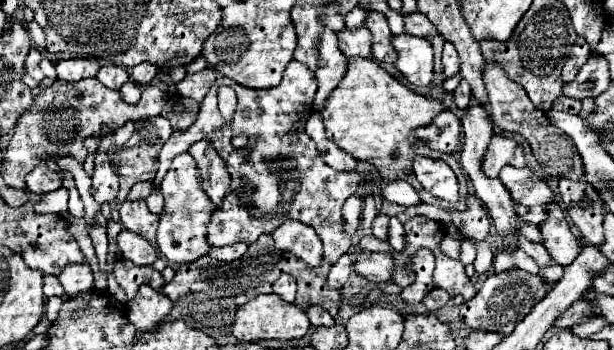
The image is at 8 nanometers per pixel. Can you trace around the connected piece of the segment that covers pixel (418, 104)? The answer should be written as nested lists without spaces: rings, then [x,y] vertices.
[[[361,57],[361,59],[349,59],[347,71],[341,83],[325,99],[319,115],[325,123],[325,135],[333,143],[337,143],[337,147],[347,151],[357,161],[367,161],[375,165],[375,169],[381,175],[381,183],[379,183],[381,187],[385,187],[393,179],[402,179],[415,187],[423,203],[431,203],[431,195],[423,193],[423,189],[419,187],[413,175],[412,163],[415,157],[421,155],[421,157],[445,161],[455,171],[457,181],[467,185],[465,173],[461,165],[457,163],[455,155],[431,151],[425,143],[413,137],[413,131],[417,127],[429,125],[433,117],[437,117],[441,111],[445,109],[439,101],[409,91],[395,77],[391,77],[385,69],[381,69],[373,59]]]

